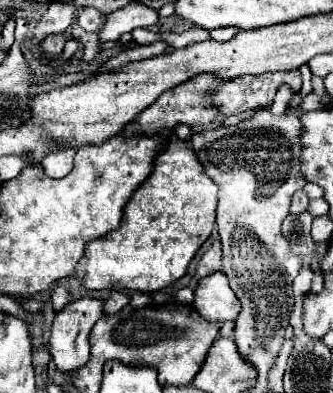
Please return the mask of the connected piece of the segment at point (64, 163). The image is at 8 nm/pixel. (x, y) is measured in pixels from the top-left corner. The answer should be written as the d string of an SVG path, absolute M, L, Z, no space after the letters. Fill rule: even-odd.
M56 145L56 147L48 149L44 159L40 161L40 167L44 169L44 173L48 177L64 177L74 167L74 155L76 155L76 147Z

